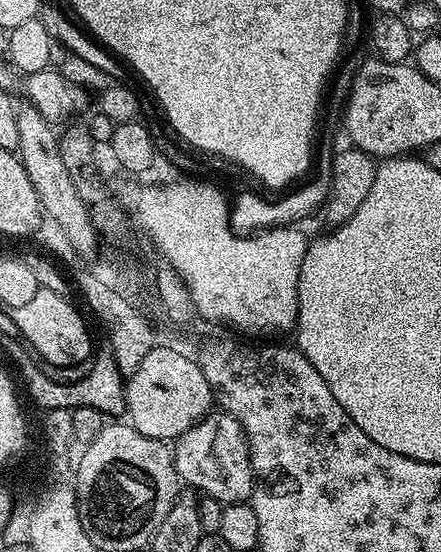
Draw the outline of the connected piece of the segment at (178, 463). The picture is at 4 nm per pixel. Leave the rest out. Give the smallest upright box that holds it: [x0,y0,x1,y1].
[173,412,255,504]

